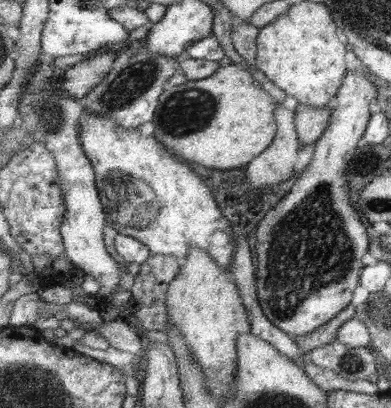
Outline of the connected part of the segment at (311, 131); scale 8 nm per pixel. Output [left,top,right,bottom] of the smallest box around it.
[295,103,332,145]

